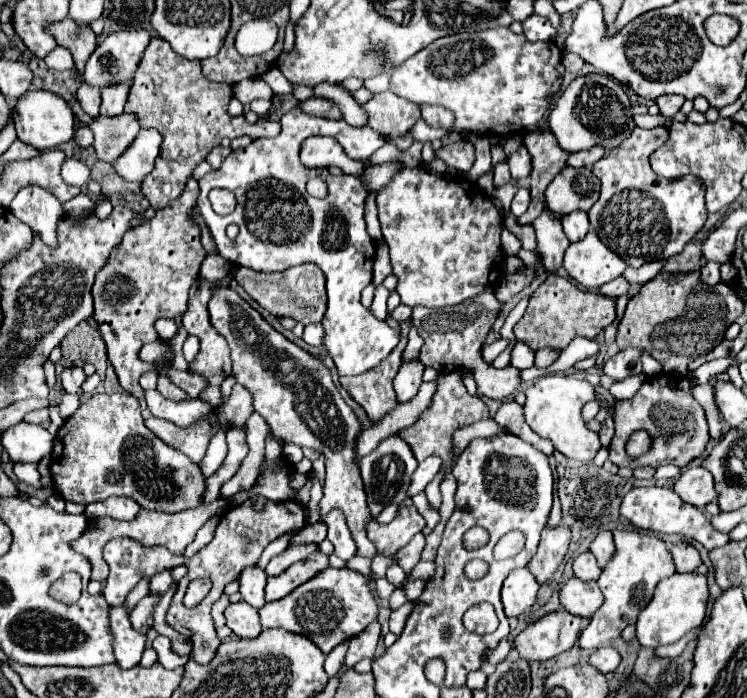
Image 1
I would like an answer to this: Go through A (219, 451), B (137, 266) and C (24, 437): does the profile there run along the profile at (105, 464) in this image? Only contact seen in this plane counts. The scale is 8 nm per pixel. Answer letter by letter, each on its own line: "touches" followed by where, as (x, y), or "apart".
A: touches (201, 471)
B: touches (131, 394)
C: touches (52, 444)

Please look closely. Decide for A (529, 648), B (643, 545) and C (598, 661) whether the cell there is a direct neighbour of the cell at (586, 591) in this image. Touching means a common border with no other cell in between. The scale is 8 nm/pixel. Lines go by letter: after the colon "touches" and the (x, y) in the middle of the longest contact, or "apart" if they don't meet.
A: touches (573, 613)
B: touches (601, 603)
C: apart

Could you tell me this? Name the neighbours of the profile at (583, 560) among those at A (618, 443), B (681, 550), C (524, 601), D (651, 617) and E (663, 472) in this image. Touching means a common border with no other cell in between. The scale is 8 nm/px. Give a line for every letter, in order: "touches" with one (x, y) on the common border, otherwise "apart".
A: apart
B: apart
C: apart
D: apart
E: apart

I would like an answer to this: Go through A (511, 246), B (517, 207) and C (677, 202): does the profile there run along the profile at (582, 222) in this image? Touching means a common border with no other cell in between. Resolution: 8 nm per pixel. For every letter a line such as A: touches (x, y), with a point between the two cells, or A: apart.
A: apart
B: apart
C: touches (588, 220)

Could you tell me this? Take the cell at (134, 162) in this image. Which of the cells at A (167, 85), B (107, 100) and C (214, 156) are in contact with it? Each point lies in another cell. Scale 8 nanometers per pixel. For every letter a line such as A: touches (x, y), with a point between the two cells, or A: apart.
A: touches (159, 151)
B: apart
C: apart

